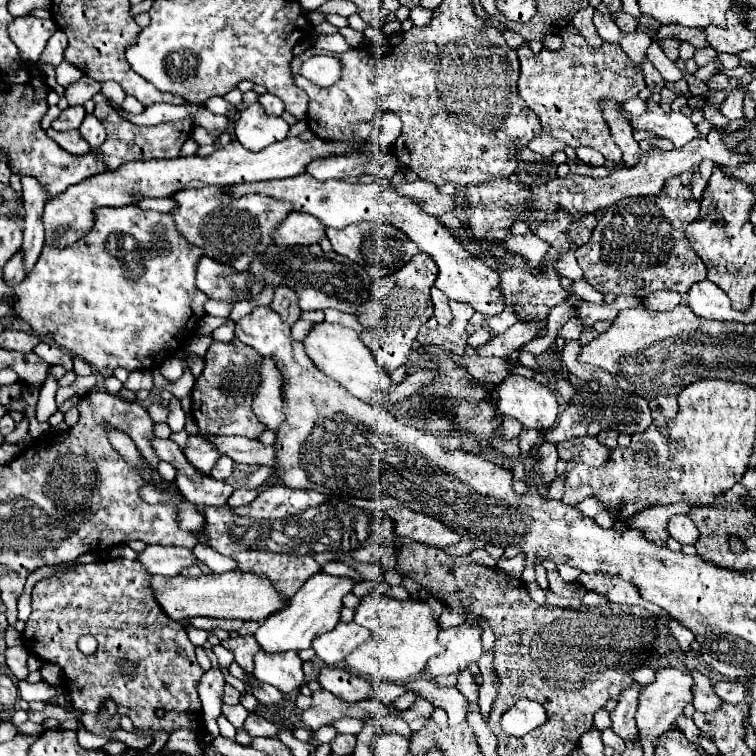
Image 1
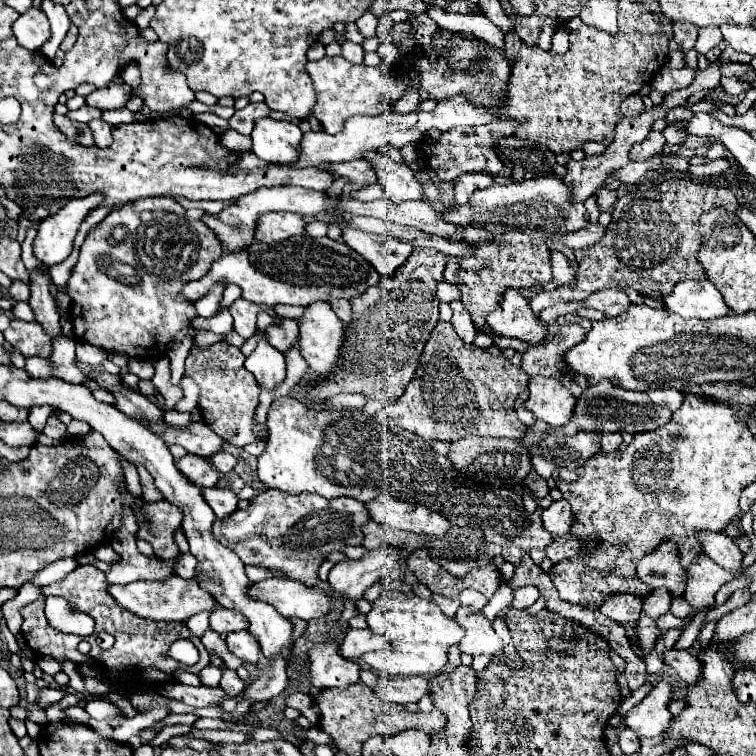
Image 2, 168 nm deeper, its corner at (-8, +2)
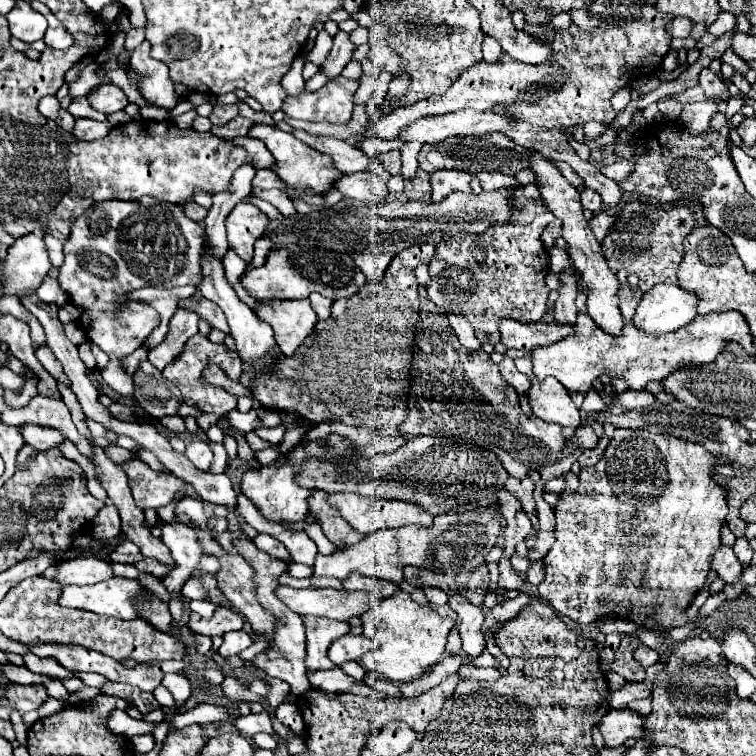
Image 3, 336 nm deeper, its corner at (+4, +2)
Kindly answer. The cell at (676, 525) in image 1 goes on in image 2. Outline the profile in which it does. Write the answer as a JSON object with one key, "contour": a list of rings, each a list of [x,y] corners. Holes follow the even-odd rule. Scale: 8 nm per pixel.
{"contour":[[[700,532],[700,542],[704,542],[704,554],[712,558],[718,566],[732,572],[734,578],[746,576],[742,570],[742,552],[732,538],[724,532]]]}

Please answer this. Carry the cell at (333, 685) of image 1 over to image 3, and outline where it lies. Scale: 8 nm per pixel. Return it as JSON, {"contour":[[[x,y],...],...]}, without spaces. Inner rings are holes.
{"contour":[[[302,616],[306,626],[306,670],[332,670],[336,668],[328,658],[332,640],[344,636],[350,628],[348,622],[336,622],[318,616]]]}

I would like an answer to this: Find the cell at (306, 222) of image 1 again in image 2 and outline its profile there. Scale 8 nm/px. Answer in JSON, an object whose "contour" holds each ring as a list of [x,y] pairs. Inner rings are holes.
{"contour":[[[266,212],[258,218],[254,240],[258,244],[272,244],[296,234],[304,234],[302,216],[292,212]]]}

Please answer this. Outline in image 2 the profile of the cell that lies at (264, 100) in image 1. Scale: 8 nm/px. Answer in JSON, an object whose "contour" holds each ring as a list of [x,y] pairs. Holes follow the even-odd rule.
{"contour":[[[264,102],[248,104],[244,110],[234,112],[234,116],[228,120],[228,124],[230,124],[232,130],[236,130],[236,132],[248,136],[248,134],[252,132],[252,128],[254,128],[254,122],[256,122],[258,118],[266,118],[270,112],[272,112],[272,110],[266,108]]]}

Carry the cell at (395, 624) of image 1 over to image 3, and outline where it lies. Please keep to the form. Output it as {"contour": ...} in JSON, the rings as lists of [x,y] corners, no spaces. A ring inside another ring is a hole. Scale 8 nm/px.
{"contour":[[[404,592],[380,600],[372,608],[368,608],[360,619],[362,628],[364,628],[364,636],[380,642],[380,648],[376,652],[370,652],[364,658],[364,664],[370,670],[386,676],[390,682],[416,680],[430,666],[438,664],[444,654],[446,638],[454,626],[454,622],[450,618],[442,618],[438,612],[416,604]]]}

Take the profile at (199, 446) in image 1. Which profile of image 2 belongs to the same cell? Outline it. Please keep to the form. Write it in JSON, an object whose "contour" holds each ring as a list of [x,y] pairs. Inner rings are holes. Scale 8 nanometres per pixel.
{"contour":[[[188,454],[188,456],[180,458],[180,460],[174,460],[174,464],[198,488],[210,488],[218,480],[218,474],[214,472],[214,468],[210,466],[210,462],[206,458]]]}

